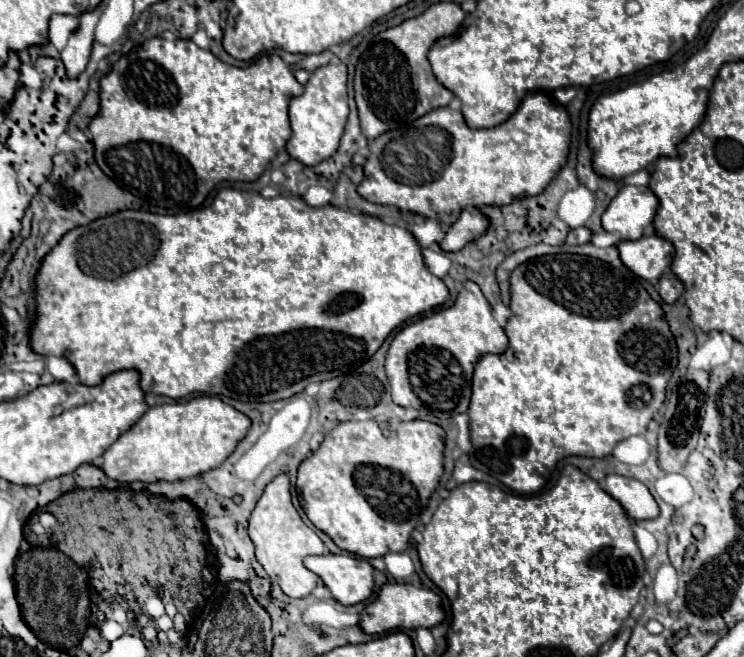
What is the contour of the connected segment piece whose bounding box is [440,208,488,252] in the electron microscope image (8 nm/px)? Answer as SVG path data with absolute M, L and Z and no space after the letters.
M466 208L462 210L460 218L450 226L446 236L440 240L440 248L444 252L458 252L468 242L476 240L482 232L486 232L488 220L478 208Z

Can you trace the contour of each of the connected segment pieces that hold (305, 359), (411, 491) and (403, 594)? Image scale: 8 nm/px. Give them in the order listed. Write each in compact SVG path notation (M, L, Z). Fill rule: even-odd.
M222 188L214 200L214 204L210 206L196 208L196 210L189 210L188 212L182 212L175 215L161 215L152 213L150 211L142 210L122 210L122 212L116 212L116 214L110 214L110 216L104 216L104 218L98 218L86 226L78 226L70 232L66 232L62 236L62 240L42 258L42 264L36 272L36 310L34 310L34 322L30 326L30 348L32 352L40 354L40 356L58 356L58 358L66 358L74 368L76 368L76 374L80 378L80 382L84 386L96 386L102 382L104 376L108 376L110 372L116 372L116 370L126 370L126 368L132 368L132 370L138 370L140 372L140 384L144 388L144 392L152 390L152 394L162 394L162 396L170 396L170 398L184 398L192 392L204 392L204 394L210 394L210 396L228 396L228 398L234 398L234 400L242 400L242 402L276 402L276 400L284 400L284 398L290 398L294 394L300 394L308 384L312 382L322 382L322 380L328 380L328 378L336 378L336 376L342 376L344 372L352 370L352 368L358 368L360 364L364 364L364 360L368 360L376 348L380 348L380 344L386 340L386 336L398 328L402 322L422 314L422 312L428 312L436 306L440 306L446 298L448 298L448 288L446 284L432 276L426 266L424 266L424 260L422 260L422 248L420 244L414 240L414 236L400 228L400 226L392 226L392 224L386 224L382 222L380 218L372 218L372 216L366 216L366 214L360 214L360 212L350 212L350 210L342 210L342 208L336 208L336 206L322 206L322 208L312 208L308 206L300 196L276 196L276 198L264 198L256 192L248 192L246 190L239 190L236 188Z
M350 420L340 422L324 436L320 448L302 460L296 478L296 490L302 498L302 510L310 522L328 534L340 550L362 558L376 558L388 552L404 552L410 534L418 524L422 510L428 506L430 494L436 490L444 472L444 430L426 420L410 422L376 422Z
M384 584L374 602L370 602L360 614L360 628L366 634L384 634L396 628L432 628L444 620L444 610L440 606L440 596L426 588L416 588L412 584Z

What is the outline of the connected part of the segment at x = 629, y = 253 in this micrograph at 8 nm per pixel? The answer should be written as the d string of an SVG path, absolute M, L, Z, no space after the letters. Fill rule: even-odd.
M656 234L620 242L618 252L622 262L650 284L658 284L660 276L670 268L674 258L674 246Z

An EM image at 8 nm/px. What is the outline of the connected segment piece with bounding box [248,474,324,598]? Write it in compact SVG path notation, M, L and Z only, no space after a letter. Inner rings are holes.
M286 474L276 476L260 496L256 508L250 514L248 534L256 546L256 560L262 564L262 568L268 572L268 576L290 596L290 598L304 598L308 596L314 586L318 584L318 576L310 572L302 560L308 554L324 554L324 544L316 536L314 530L310 530L296 508L292 506L290 498L290 480Z

